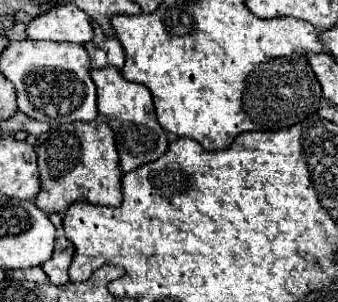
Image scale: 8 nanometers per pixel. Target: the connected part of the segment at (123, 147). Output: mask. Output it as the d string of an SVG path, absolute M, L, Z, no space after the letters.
M101 68L91 70L91 78L97 86L97 110L109 118L111 128L117 136L117 152L121 158L123 172L139 168L147 162L155 162L167 150L167 134L155 118L155 108L151 92L137 82L123 78L119 68Z

